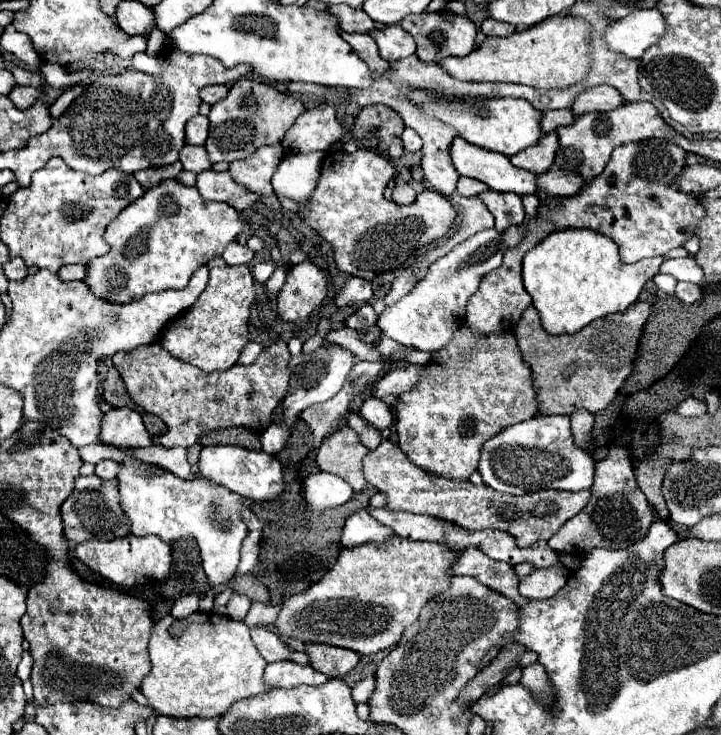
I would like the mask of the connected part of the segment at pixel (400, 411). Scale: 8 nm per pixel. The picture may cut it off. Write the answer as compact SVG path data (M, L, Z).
M463 323L455 331L455 337L443 349L439 349L427 363L427 377L423 377L423 381L419 381L415 389L409 389L407 393L399 395L395 411L397 411L395 427L399 435L399 449L415 465L429 473L455 481L465 481L477 469L479 449L483 447L483 443L497 435L499 431L503 431L505 427L535 417L537 399L533 391L531 369L521 359L513 333L507 329L479 337L471 333L471 329Z

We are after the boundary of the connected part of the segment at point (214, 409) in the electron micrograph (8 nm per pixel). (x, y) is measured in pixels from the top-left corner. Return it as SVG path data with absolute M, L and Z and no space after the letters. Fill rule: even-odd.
M277 341L277 343L271 343L269 347L265 347L259 353L257 361L251 365L237 363L237 365L229 367L227 371L213 371L213 373L203 373L201 369L175 359L159 343L141 345L133 351L119 351L113 355L113 365L121 373L131 399L137 405L141 405L147 413L159 415L165 421L165 425L169 427L169 431L165 435L153 439L153 445L159 445L159 447L189 447L189 445L197 443L199 435L207 429L247 427L255 433L263 433L263 429L267 429L267 425L273 423L273 411L277 409L279 401L283 401L287 387L289 387L291 371L287 369L287 361L289 361L289 351L287 351L285 341Z

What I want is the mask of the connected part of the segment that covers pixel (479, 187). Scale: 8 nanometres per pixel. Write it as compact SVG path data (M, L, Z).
M459 177L459 181L457 181L457 191L459 191L459 195L463 195L463 197L479 195L479 193L483 193L483 191L487 191L487 189L489 189L489 187L487 187L485 183L475 181L475 179L471 179L471 177Z

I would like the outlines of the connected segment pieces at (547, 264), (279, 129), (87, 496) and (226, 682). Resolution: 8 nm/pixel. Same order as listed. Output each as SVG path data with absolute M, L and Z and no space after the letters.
M565 229L551 233L527 251L523 257L523 285L533 299L531 305L537 309L543 329L549 335L571 335L599 317L629 309L661 263L663 257L623 265L617 245L609 237L589 229Z
M239 79L237 83L231 85L229 95L211 107L209 137L205 141L209 161L231 163L231 161L249 157L263 145L273 145L281 141L285 131L295 123L295 119L303 111L305 107L301 105L297 97L285 95L267 83L259 83L253 79Z
M97 475L79 477L75 481L75 489L71 497L61 505L61 517L65 525L65 537L75 545L89 539L109 541L109 539L131 535L131 521L121 509L119 485L115 479L101 479Z
M215 611L195 613L189 617L187 629L175 637L169 633L173 617L159 619L151 629L149 657L151 671L141 683L141 693L149 705L167 717L219 717L235 701L265 693L263 669L265 659L249 637L243 621L229 619Z

